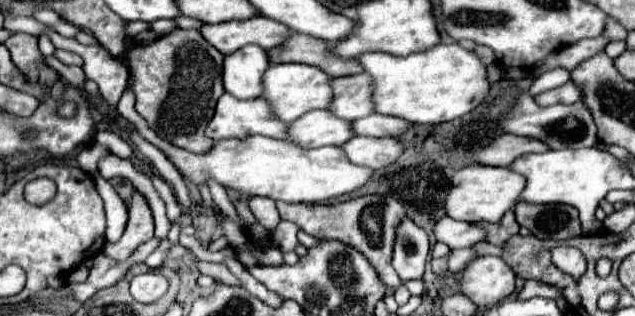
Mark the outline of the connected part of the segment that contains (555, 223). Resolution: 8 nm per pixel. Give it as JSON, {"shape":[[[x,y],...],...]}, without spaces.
{"shape":[[[517,203],[517,223],[539,239],[571,239],[581,235],[581,221],[569,205],[531,205]]]}

